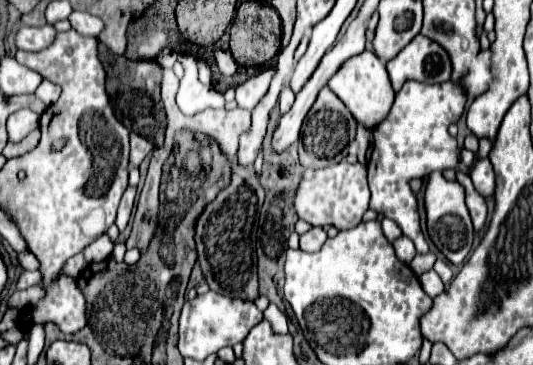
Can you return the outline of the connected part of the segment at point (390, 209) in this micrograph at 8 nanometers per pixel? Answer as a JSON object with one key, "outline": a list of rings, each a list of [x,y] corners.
{"outline":[[[490,49],[478,53],[462,85],[452,85],[450,81],[438,85],[406,81],[396,93],[396,101],[388,117],[374,127],[374,145],[368,161],[368,185],[372,193],[370,209],[388,217],[382,219],[382,233],[390,243],[394,243],[404,233],[414,241],[418,253],[429,252],[428,243],[420,229],[418,199],[410,189],[410,181],[416,177],[426,177],[432,171],[444,171],[458,165],[458,143],[448,133],[448,127],[460,119],[468,97],[478,97],[488,91],[492,83],[490,55]]]}

